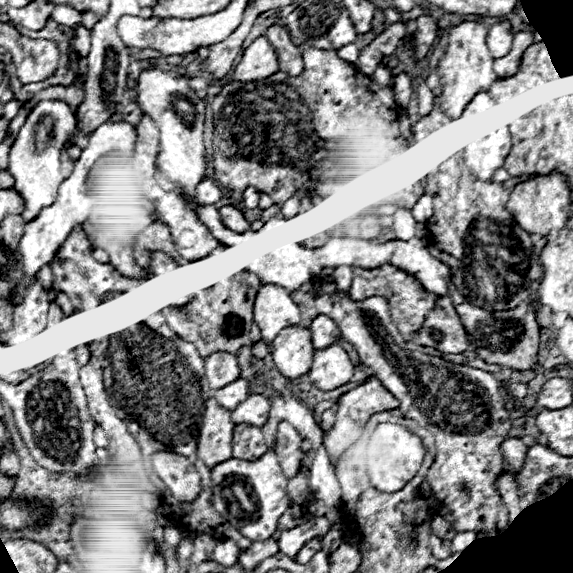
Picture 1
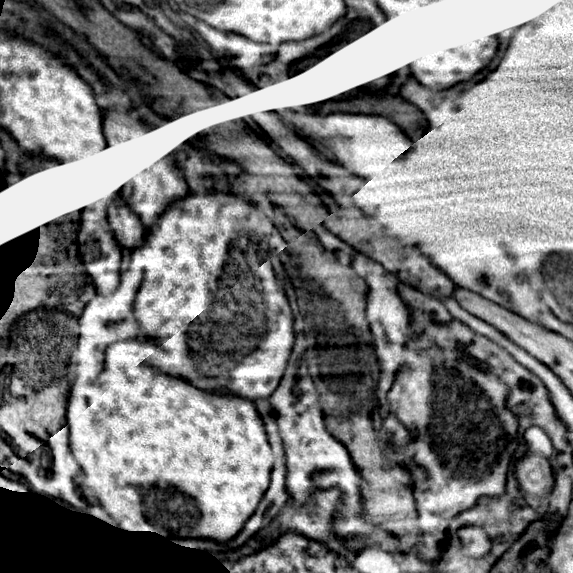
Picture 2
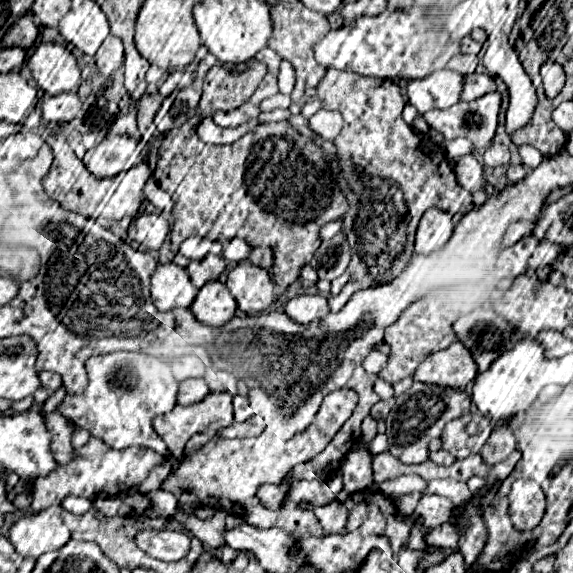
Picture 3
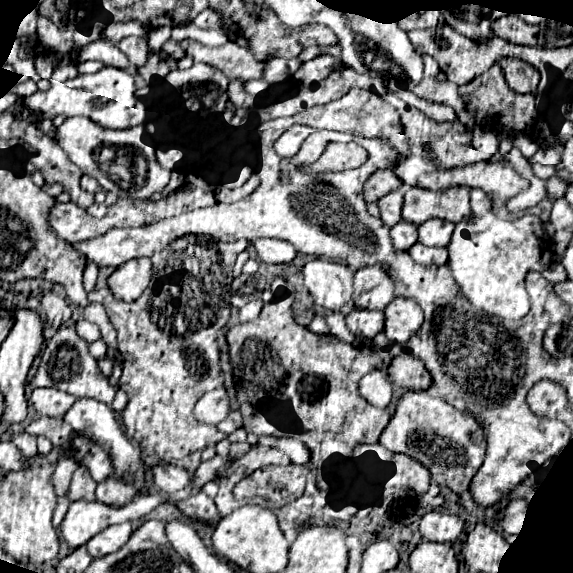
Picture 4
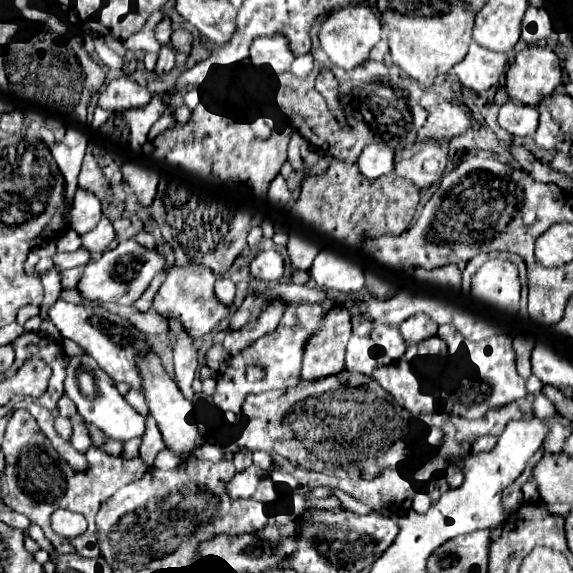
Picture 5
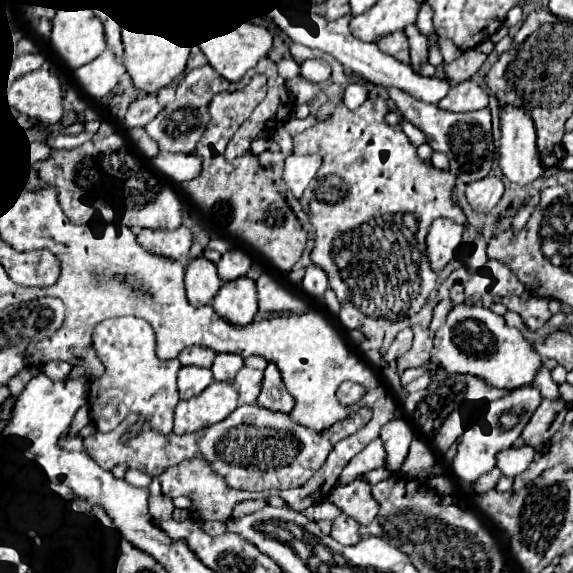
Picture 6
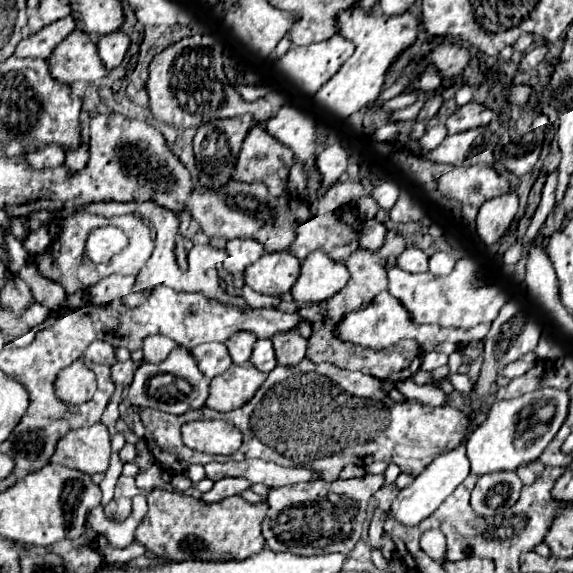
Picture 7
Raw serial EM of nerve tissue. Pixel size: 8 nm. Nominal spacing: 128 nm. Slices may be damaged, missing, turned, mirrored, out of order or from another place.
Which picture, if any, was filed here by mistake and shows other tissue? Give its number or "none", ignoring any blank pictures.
2

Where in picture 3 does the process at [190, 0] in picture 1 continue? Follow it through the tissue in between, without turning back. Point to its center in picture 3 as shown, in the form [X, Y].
[496, 4]

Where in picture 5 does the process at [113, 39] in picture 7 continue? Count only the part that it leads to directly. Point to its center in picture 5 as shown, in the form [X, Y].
[520, 121]

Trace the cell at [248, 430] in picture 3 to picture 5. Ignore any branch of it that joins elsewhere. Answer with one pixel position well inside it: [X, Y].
[325, 354]

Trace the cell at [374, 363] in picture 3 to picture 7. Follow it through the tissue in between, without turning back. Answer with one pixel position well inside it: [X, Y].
[440, 265]

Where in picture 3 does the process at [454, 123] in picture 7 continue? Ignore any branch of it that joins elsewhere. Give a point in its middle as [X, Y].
[476, 86]

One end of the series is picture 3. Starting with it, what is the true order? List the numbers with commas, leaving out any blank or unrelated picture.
3, 4, 6, 5, 1, 7

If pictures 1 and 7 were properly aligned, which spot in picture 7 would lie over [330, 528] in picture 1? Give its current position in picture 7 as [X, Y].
[106, 313]

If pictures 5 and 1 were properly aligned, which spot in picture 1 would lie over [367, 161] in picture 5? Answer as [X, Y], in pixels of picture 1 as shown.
[440, 278]

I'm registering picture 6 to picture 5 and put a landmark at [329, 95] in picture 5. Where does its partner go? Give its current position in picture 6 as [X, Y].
[247, 102]

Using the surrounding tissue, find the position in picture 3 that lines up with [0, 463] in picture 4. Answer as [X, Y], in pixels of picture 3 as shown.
[494, 8]

